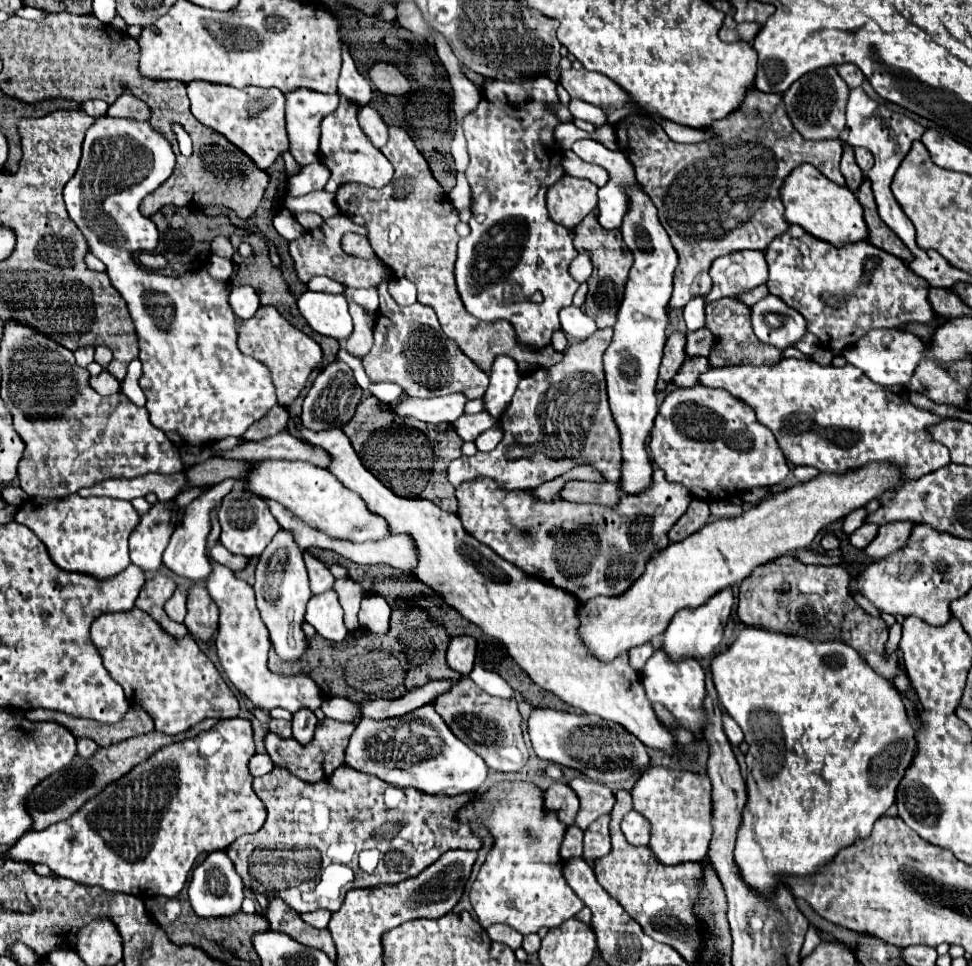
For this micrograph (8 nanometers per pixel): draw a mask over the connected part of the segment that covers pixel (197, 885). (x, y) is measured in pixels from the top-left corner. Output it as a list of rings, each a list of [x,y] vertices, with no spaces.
[[[225,851],[211,853],[195,871],[189,885],[189,901],[193,911],[199,917],[229,917],[241,911],[243,903],[243,883],[241,877],[235,873],[231,859],[225,855]]]

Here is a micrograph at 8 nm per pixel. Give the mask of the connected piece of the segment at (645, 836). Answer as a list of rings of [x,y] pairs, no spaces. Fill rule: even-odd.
[[[631,809],[621,821],[621,831],[631,845],[649,845],[649,821],[641,813]]]

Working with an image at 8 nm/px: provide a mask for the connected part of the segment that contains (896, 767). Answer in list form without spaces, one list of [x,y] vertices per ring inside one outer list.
[[[745,627],[737,641],[723,653],[715,655],[709,663],[713,683],[719,695],[719,703],[723,709],[739,723],[739,727],[745,733],[745,741],[749,743],[749,751],[745,755],[747,761],[747,803],[743,811],[743,819],[737,831],[737,845],[735,845],[735,863],[739,869],[739,875],[743,883],[761,899],[773,899],[777,893],[779,885],[787,887],[789,877],[811,877],[819,869],[827,867],[831,859],[837,855],[837,851],[853,845],[857,839],[867,839],[871,835],[873,823],[885,815],[885,811],[895,803],[895,791],[897,785],[909,767],[913,755],[915,755],[915,727],[907,721],[905,715],[905,705],[899,699],[899,691],[893,687],[889,679],[879,677],[867,663],[861,659],[861,655],[837,641],[827,641],[827,643],[817,643],[817,641],[807,641],[801,637],[789,637],[781,635],[769,629],[759,629],[759,627]]]

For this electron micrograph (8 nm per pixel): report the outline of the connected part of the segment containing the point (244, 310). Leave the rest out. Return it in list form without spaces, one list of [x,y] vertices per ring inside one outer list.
[[[233,287],[229,305],[239,319],[251,319],[259,309],[259,297],[253,287]]]

